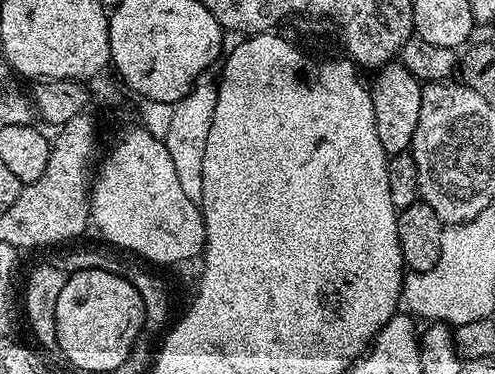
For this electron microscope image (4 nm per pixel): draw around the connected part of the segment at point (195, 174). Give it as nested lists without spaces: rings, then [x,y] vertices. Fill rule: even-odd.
[[[212,69],[205,71],[196,79],[190,94],[182,101],[173,104],[171,115],[164,132],[163,140],[167,145],[167,152],[173,158],[174,169],[181,182],[185,196],[197,205],[202,199],[202,162],[206,153],[206,137],[210,133],[210,124],[213,121],[214,105],[217,104],[217,89],[219,74]]]

